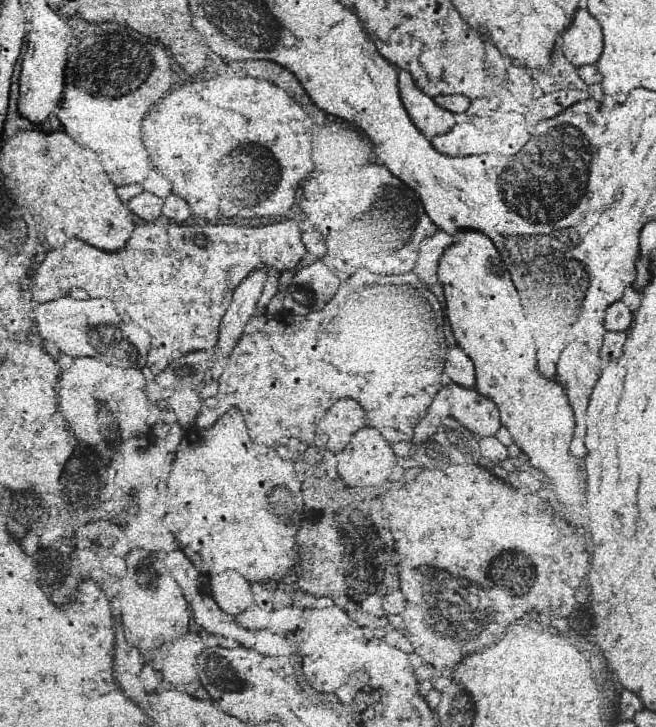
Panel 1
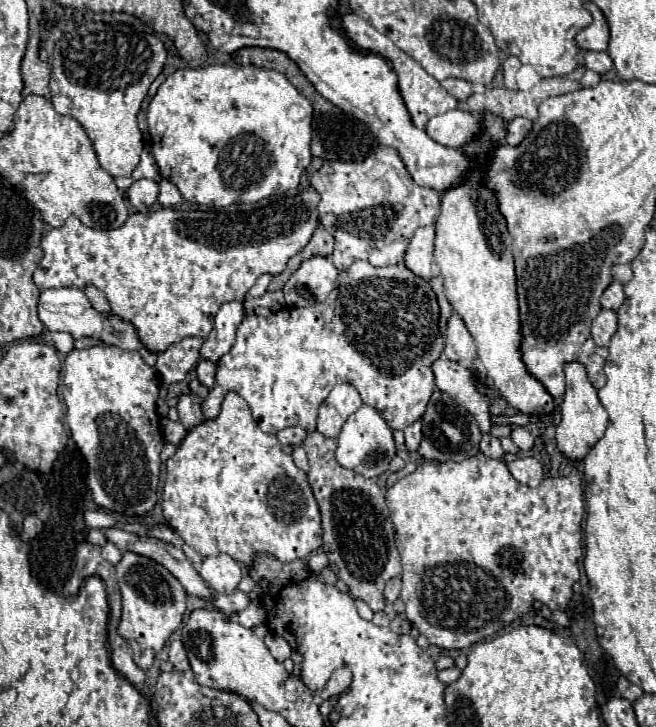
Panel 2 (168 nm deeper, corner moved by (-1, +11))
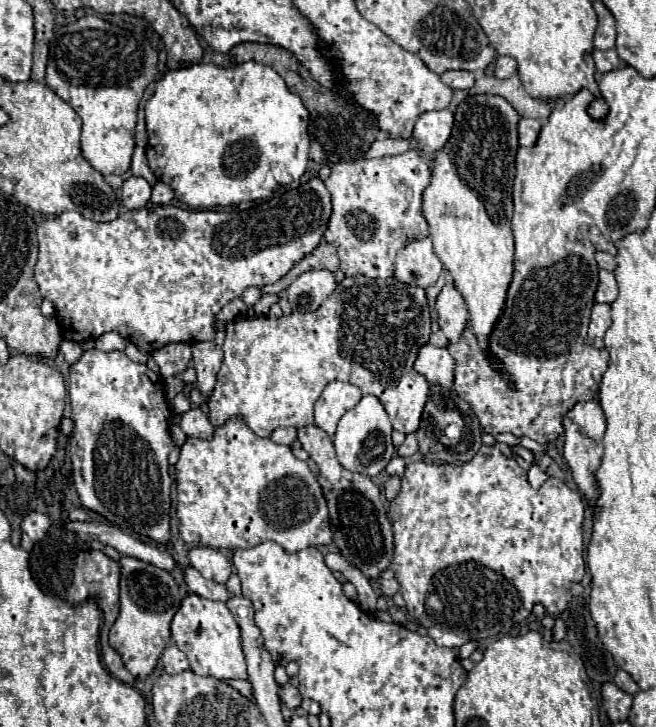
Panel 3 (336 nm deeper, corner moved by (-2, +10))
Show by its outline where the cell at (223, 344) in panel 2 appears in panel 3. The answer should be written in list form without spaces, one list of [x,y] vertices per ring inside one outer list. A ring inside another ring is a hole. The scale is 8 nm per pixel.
[[[193,343],[191,351],[193,351],[193,367],[197,371],[195,389],[201,395],[209,397],[213,393],[213,385],[223,361],[223,351],[221,347],[209,343]]]

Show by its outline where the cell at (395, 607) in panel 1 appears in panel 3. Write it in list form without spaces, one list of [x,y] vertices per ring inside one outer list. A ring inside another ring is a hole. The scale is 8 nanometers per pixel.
[[[385,569],[381,575],[381,591],[387,597],[393,597],[399,591],[399,581],[395,579],[395,575],[391,573],[391,569]]]

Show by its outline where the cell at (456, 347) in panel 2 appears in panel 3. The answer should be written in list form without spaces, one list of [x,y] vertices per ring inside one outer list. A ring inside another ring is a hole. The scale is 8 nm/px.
[[[449,281],[441,289],[435,309],[439,313],[439,327],[447,335],[449,341],[459,341],[463,329],[469,323],[469,311],[465,305],[463,295],[455,289],[455,285]]]

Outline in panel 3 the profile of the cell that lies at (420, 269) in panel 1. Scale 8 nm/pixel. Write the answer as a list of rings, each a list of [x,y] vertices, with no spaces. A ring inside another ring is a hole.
[[[431,237],[407,243],[395,261],[395,279],[405,285],[427,289],[433,285],[443,269],[443,263],[433,251]]]

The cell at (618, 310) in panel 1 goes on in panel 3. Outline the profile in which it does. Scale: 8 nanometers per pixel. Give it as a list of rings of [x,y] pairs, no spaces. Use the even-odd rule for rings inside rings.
[[[599,269],[599,287],[595,291],[595,301],[597,303],[613,303],[617,293],[619,293],[619,289],[617,289],[617,281],[615,281],[613,273]]]

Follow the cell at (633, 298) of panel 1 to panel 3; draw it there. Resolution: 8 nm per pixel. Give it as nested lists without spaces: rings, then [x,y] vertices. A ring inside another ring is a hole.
[[[597,251],[597,253],[595,253],[595,261],[599,263],[601,269],[607,269],[607,271],[613,271],[613,269],[615,269],[615,259],[613,259],[613,255],[607,253],[607,251]]]

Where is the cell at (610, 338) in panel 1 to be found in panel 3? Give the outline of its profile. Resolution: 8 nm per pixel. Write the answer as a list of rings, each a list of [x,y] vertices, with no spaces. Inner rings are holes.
[[[595,303],[591,309],[591,323],[589,323],[589,335],[587,341],[593,347],[603,347],[605,331],[611,325],[611,307],[607,303]]]

